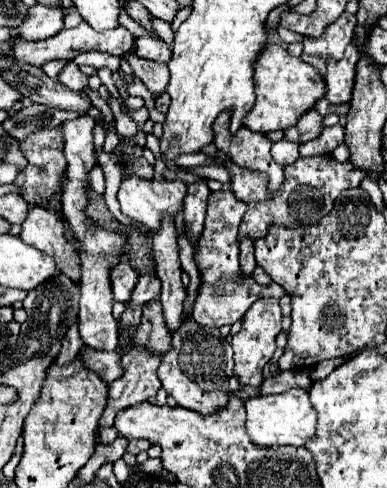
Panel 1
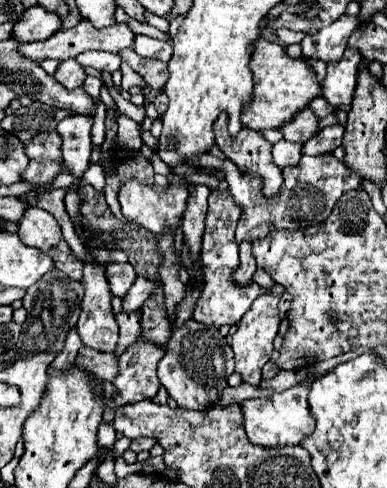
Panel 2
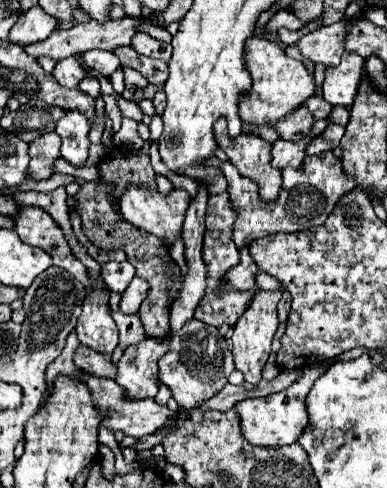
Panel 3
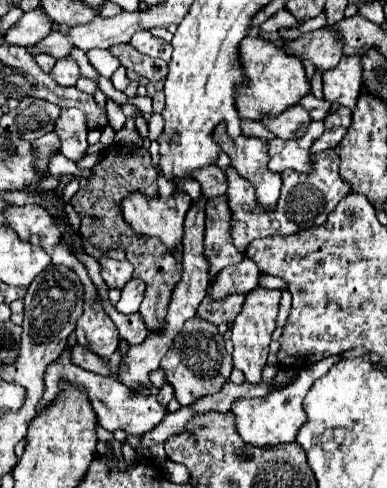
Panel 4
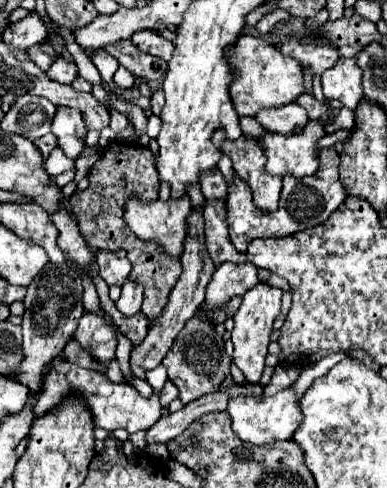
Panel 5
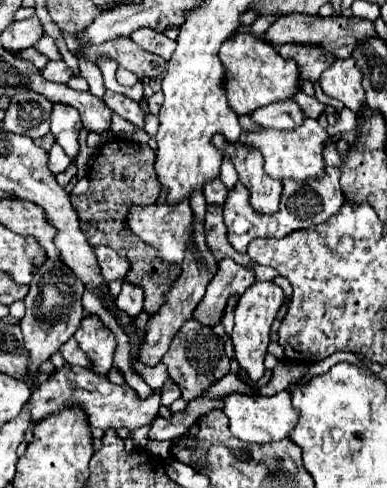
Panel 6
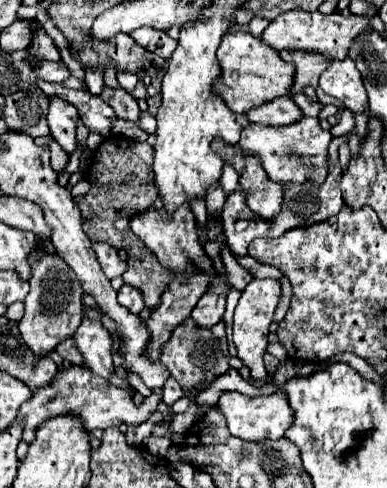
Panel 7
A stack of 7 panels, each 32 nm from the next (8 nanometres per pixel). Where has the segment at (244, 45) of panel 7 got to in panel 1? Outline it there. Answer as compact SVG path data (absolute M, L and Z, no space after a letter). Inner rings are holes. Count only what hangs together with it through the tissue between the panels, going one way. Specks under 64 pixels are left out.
M268 44L264 52L260 52L254 64L254 84L256 102L252 112L244 118L244 126L262 134L294 126L300 120L300 116L306 114L326 94L322 74L314 66L302 62L302 58L290 56L288 50L278 44Z

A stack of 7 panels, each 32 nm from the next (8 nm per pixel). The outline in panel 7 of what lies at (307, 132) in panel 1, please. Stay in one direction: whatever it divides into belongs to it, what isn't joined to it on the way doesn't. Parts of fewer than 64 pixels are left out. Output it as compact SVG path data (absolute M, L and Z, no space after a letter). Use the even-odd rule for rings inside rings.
M284 96L280 100L272 100L268 104L262 104L260 108L252 108L248 112L250 122L266 124L266 126L290 126L296 124L302 118L302 110L294 104L290 96Z

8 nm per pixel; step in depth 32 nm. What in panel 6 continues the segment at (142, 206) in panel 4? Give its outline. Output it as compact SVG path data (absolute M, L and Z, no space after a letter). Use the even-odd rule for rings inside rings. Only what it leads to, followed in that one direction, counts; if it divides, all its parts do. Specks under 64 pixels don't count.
M186 198L180 204L130 206L126 220L128 220L130 230L140 240L144 240L146 244L154 246L162 260L176 262L176 264L180 264L180 260L184 260L184 252L192 244L192 208L190 208Z

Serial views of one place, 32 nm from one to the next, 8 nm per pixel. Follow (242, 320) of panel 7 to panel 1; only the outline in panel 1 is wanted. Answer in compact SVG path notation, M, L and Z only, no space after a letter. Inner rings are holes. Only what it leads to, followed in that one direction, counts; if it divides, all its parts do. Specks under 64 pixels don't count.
M256 300L250 312L244 316L242 330L232 338L234 350L234 376L240 380L240 386L260 386L264 382L262 368L270 362L276 350L276 336L282 330L282 312L278 300Z

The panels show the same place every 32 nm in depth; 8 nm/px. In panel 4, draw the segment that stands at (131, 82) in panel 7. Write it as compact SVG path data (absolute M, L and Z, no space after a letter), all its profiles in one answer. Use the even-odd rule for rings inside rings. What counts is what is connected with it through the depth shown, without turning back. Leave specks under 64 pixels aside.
M120 66L117 71L113 74L111 82L114 87L119 91L124 91L131 81L127 77L126 69L123 66Z

